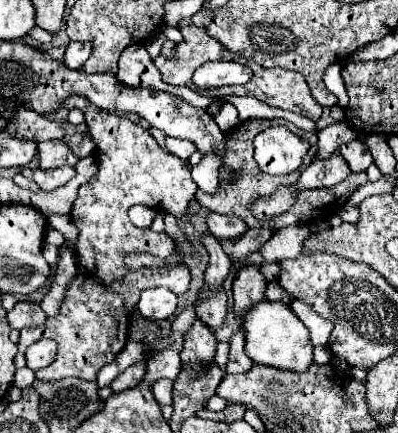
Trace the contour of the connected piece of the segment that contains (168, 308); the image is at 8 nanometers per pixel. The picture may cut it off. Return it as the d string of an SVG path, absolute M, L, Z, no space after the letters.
M146 288L140 294L138 310L144 318L150 320L166 320L174 316L176 312L176 294L166 290L166 288Z

